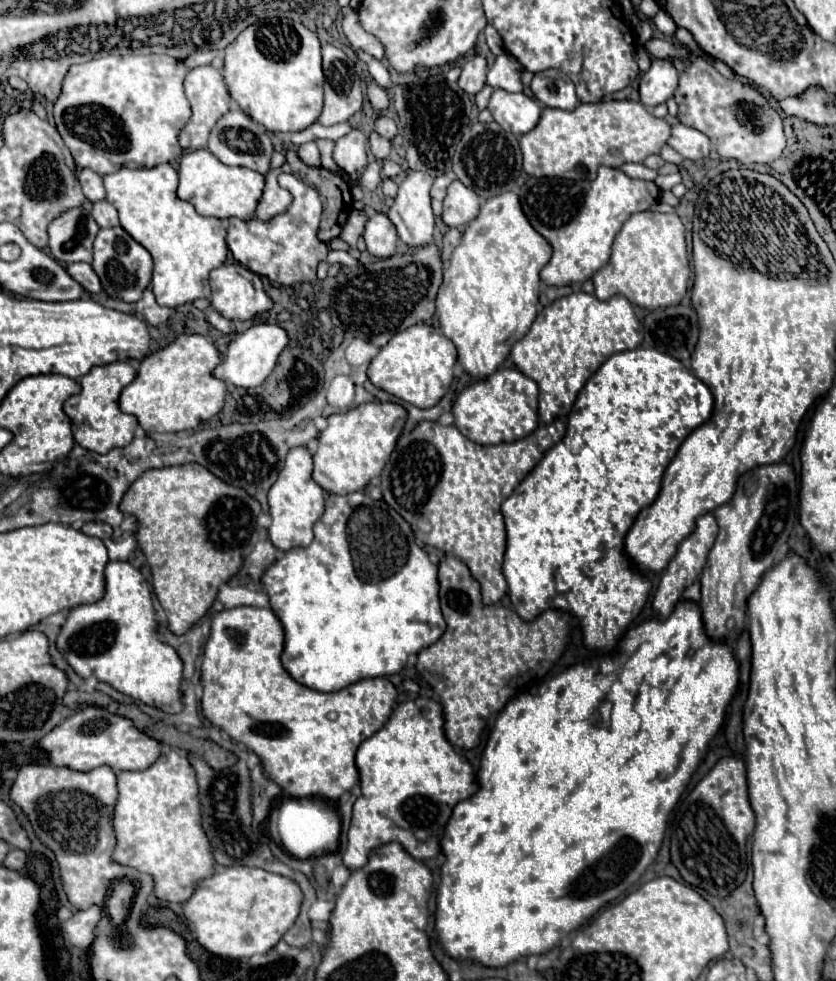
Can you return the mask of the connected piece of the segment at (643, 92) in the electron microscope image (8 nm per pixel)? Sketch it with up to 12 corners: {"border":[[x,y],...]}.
{"border":[[655,58],[639,80],[649,108],[673,98],[679,72],[673,60]]}

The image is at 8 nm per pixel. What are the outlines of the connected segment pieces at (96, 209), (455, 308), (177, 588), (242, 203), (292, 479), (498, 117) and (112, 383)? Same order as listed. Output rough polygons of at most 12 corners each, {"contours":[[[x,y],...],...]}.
{"contours":[[[107,200],[93,204],[101,228],[119,224],[117,210]],[[515,192],[483,204],[437,292],[475,380],[527,334],[551,246]],[[187,464],[119,510],[179,636],[239,572],[261,506]],[[205,148],[179,164],[177,196],[201,216],[251,220],[265,178]],[[305,448],[271,486],[267,528],[277,550],[305,548],[323,490]],[[495,90],[487,108],[515,136],[533,130],[541,106],[523,92]],[[129,362],[93,366],[63,404],[79,446],[107,454],[133,440],[119,410]]]}

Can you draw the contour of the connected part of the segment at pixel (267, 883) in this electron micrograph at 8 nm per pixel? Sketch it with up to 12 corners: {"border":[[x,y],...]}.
{"border":[[231,866],[183,914],[207,952],[245,960],[295,924],[289,878]]}

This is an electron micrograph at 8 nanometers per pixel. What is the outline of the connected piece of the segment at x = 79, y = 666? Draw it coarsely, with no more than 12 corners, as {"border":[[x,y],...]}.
{"border":[[105,566],[57,650],[81,678],[167,714],[183,662],[157,638],[149,584]]}

